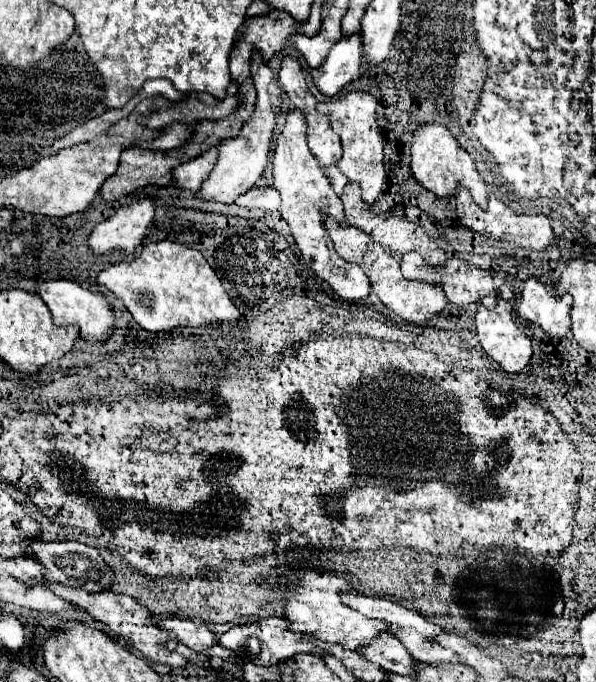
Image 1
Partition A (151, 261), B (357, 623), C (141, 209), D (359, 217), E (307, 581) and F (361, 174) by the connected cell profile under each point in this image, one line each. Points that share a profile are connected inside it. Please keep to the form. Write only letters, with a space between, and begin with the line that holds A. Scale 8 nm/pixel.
A
B E
C
D
F

